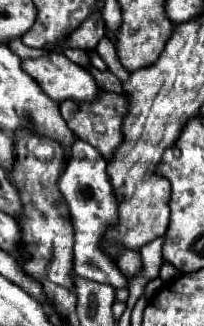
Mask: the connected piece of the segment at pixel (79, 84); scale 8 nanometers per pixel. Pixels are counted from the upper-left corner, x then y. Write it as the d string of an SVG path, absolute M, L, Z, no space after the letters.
M44 52L40 58L28 58L22 60L22 68L40 84L40 88L52 98L52 100L78 100L88 102L100 94L98 82L94 76L68 60L64 54Z

